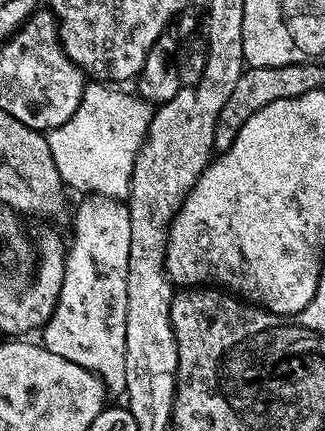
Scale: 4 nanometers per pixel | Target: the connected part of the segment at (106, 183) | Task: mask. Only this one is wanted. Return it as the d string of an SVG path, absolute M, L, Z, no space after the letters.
M102 82L87 83L76 114L72 114L72 118L68 118L64 126L51 128L46 136L48 146L52 150L52 158L62 175L62 183L71 189L79 188L82 194L115 198L129 197L134 163L139 150L142 149L142 143L146 141L146 132L155 114L155 109L149 100L142 99L133 91L117 92L114 88L117 87L107 86Z

